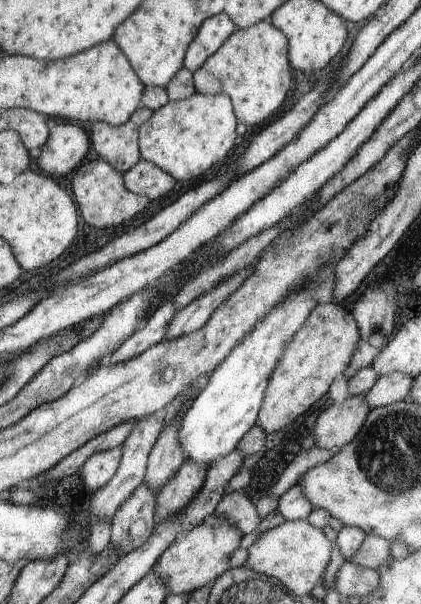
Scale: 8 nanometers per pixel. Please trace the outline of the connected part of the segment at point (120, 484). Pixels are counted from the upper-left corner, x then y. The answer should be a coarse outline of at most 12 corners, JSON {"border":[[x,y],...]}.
{"border":[[162,413],[137,420],[120,465],[91,499],[91,519],[111,519],[146,479]]}

